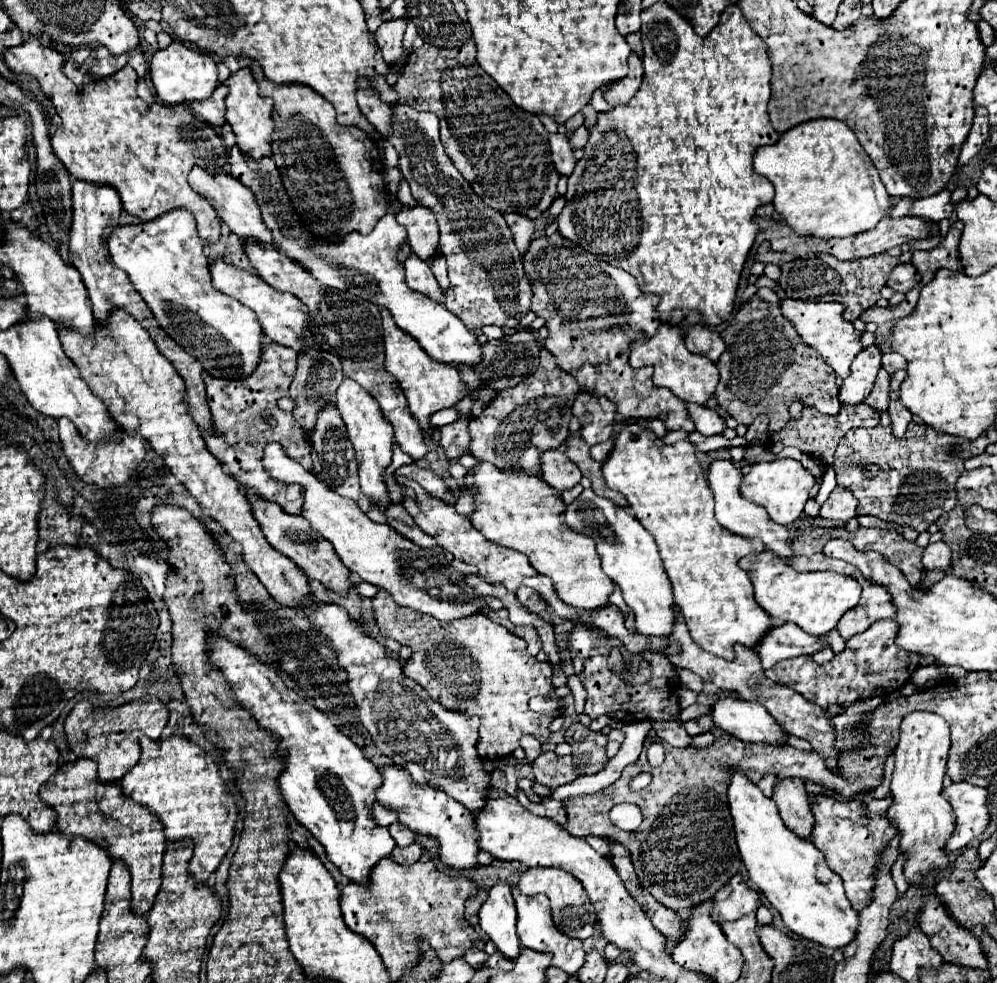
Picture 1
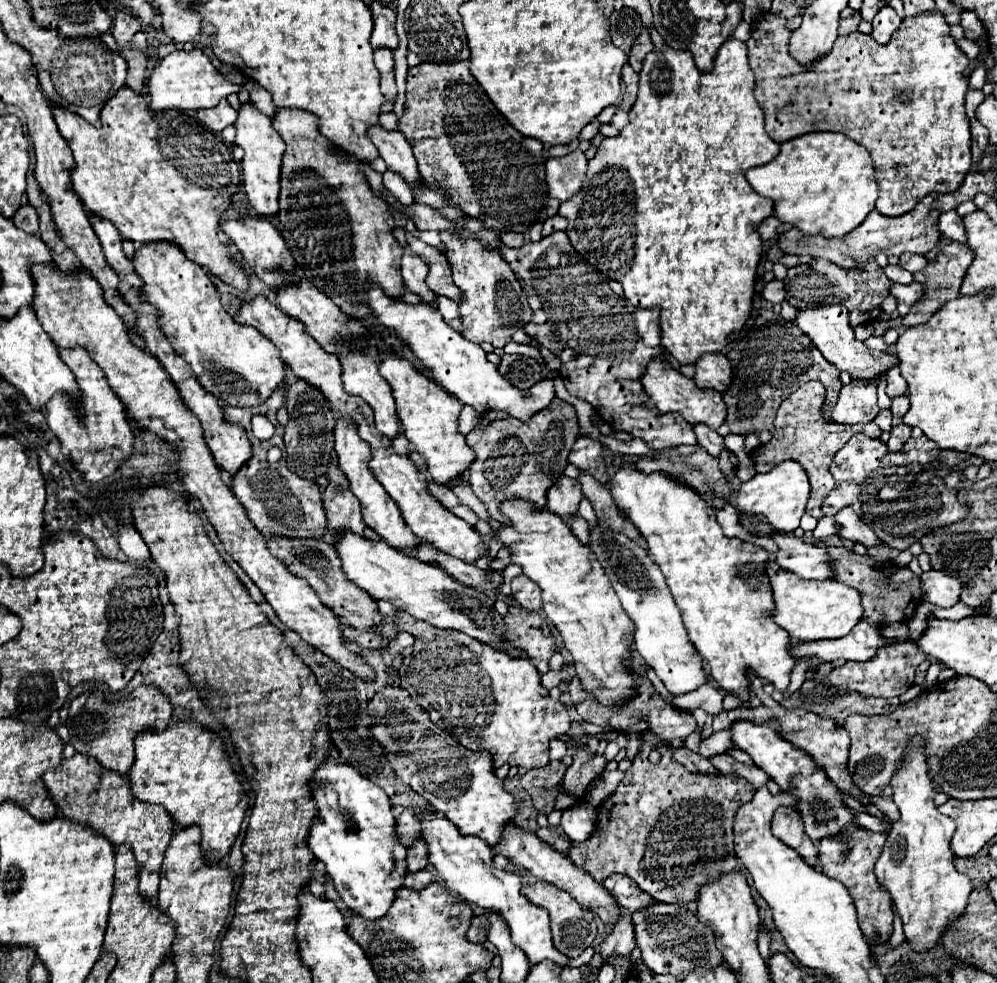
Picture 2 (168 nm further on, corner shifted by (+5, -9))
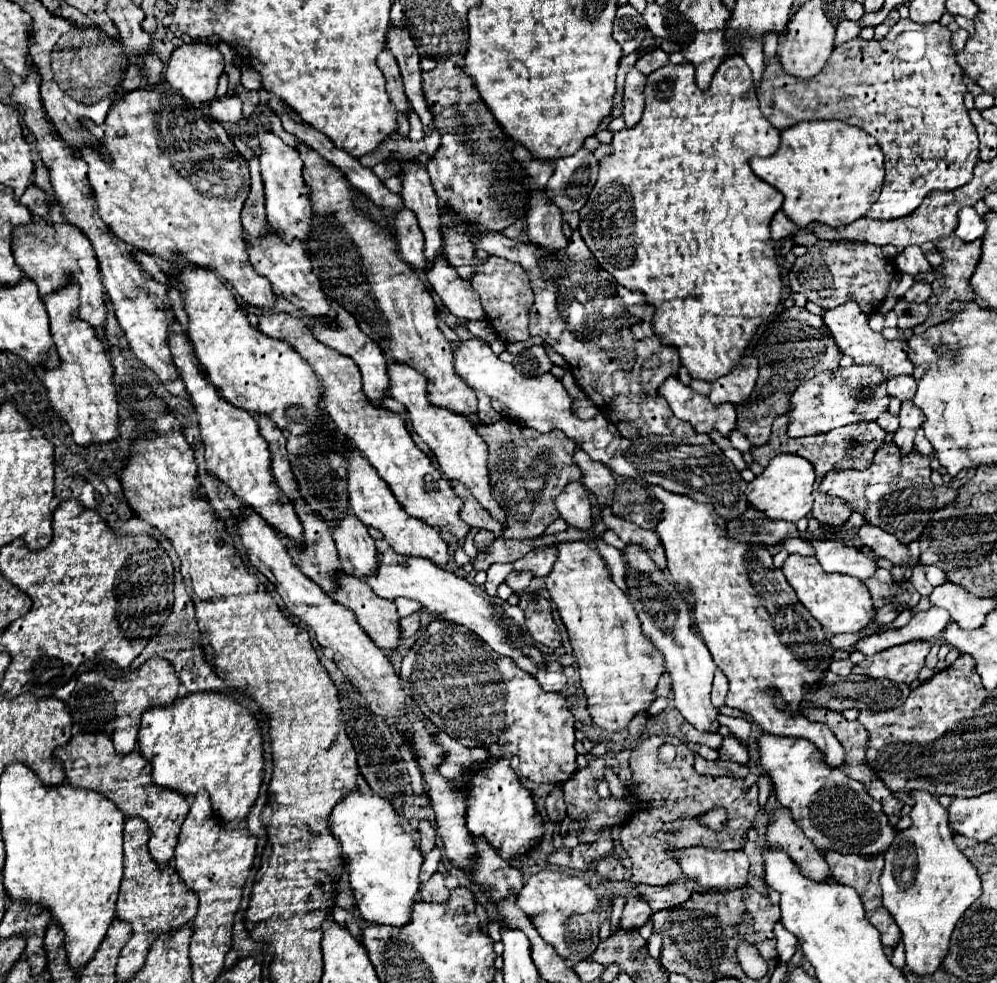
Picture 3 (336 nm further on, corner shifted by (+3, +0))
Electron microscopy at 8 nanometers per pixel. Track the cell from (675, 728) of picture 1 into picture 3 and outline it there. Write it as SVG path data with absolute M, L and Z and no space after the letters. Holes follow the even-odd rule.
M696 755L694 767L696 767L696 771L700 775L726 775L726 777L742 777L744 779L750 773L750 769L746 765L740 767L740 765L732 763L732 761L722 761L722 759L718 759L718 761L706 761L700 755Z

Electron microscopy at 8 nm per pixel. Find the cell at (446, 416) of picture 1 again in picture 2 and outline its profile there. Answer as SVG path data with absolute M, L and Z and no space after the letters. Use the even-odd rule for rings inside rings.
M464 406L460 412L460 420L458 420L458 432L468 434L478 424L478 420L480 420L480 414L474 412L474 408Z

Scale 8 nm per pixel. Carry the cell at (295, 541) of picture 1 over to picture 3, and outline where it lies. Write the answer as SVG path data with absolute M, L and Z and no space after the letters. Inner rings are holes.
M344 575L344 587L340 587L340 595L332 597L356 613L358 623L380 649L394 651L400 647L402 637L396 605L392 601L380 599L364 579Z

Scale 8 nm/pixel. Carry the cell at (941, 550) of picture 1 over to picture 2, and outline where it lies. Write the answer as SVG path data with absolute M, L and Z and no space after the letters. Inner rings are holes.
M928 570L920 576L922 582L922 598L930 600L940 608L954 606L960 600L960 580L948 576L940 570Z

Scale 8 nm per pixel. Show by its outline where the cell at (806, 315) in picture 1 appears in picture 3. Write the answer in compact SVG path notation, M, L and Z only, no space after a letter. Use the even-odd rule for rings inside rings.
M852 301L826 311L824 315L824 323L828 325L838 349L844 355L850 355L854 359L854 363L876 363L880 365L880 369L884 371L884 377L896 377L896 375L912 375L912 363L908 361L908 343L906 341L890 341L886 339L882 333L874 333L868 325L868 315L864 311L860 311L860 307Z

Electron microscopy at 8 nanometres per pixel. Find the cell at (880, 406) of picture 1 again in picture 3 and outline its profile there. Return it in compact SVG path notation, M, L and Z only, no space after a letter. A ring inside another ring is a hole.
M884 411L884 415L880 415L878 419L878 425L886 431L886 433L894 433L898 429L898 417L890 415L888 411Z

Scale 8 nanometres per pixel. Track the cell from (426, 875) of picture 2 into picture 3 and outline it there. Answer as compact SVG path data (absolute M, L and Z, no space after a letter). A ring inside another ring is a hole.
M440 873L432 875L432 879L428 883L422 883L422 889L420 889L420 901L426 901L426 903L448 903L450 899L450 891L446 889L444 885L444 877Z

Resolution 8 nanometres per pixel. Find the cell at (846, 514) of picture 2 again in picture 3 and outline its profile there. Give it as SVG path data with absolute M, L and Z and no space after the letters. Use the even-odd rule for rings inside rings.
M864 523L858 531L858 537L864 541L864 545L868 545L878 557L884 557L888 561L892 561L894 565L900 567L916 567L920 561L914 559L908 551L906 545L902 545L894 535L872 527L870 523Z

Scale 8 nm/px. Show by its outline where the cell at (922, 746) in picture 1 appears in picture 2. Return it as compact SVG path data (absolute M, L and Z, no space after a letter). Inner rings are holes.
M914 734L908 738L902 760L898 762L898 770L890 780L894 790L892 800L900 810L900 820L892 824L886 844L874 866L878 882L890 892L890 898L902 918L906 940L916 952L924 952L936 944L944 928L964 912L968 894L972 892L972 882L954 868L950 840L956 832L956 824L942 816L934 806L936 790L930 780L924 752L924 736Z

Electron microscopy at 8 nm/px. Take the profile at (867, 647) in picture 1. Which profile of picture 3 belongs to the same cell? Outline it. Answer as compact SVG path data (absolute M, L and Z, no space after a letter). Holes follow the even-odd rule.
M906 643L890 647L878 655L866 657L854 667L854 673L868 677L884 677L890 681L912 683L918 679L918 671L924 667L924 659L930 653L930 643Z

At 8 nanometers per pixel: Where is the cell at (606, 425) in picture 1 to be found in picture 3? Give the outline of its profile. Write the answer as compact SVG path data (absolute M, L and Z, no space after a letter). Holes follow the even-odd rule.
M576 451L574 459L576 459L576 465L582 469L582 475L584 475L582 483L586 491L596 497L598 505L602 507L610 505L614 497L614 487L616 487L612 471L608 471L602 463L592 461L584 451Z

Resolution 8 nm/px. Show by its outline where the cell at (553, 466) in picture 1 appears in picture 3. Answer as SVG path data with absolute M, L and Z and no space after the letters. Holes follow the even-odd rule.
M580 481L568 485L566 491L558 495L558 499L556 499L556 509L560 511L562 519L564 519L568 525L576 527L576 529L588 531L588 529L594 527L588 493L584 491L584 485L582 485Z

